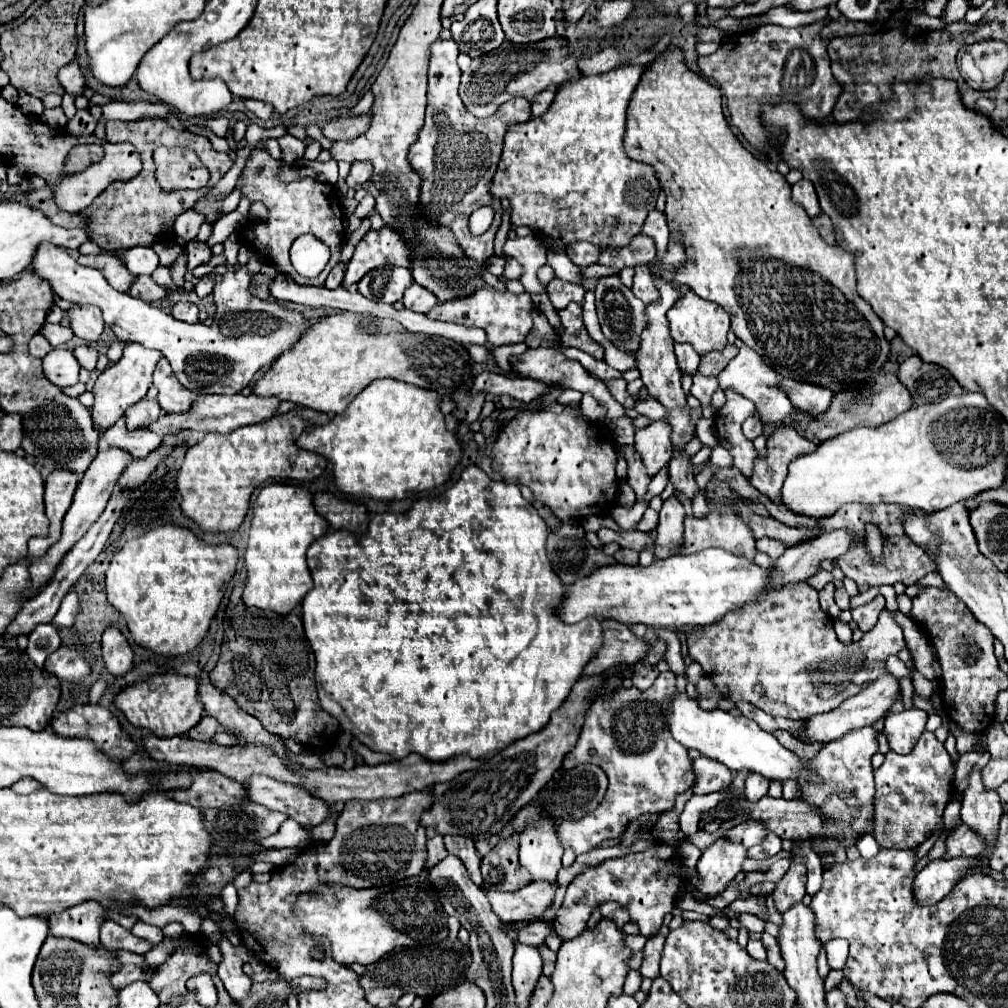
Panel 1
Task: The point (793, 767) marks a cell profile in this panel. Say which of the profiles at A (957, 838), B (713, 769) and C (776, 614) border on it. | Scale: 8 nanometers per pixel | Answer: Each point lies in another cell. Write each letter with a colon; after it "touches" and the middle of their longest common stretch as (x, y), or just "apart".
A: apart
B: touches (718, 762)
C: touches (705, 709)

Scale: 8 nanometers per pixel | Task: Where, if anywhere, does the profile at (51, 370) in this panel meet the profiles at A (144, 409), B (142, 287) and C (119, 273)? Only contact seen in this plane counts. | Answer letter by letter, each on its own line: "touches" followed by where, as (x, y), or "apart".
A: apart
B: apart
C: apart

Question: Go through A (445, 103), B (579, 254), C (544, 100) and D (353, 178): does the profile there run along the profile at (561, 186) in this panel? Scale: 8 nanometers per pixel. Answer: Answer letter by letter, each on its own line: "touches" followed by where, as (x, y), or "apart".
A: touches (501, 154)
B: touches (583, 240)
C: touches (548, 107)
D: apart

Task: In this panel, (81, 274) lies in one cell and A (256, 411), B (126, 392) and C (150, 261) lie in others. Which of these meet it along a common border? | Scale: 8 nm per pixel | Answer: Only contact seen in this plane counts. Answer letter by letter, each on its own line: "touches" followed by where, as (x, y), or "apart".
A: touches (218, 393)
B: touches (146, 347)
C: apart

